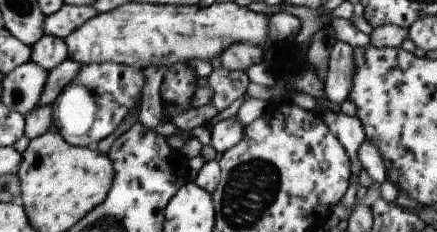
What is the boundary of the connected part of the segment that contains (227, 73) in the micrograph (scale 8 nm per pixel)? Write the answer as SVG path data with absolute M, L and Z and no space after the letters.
M222 67L211 70L205 79L213 92L209 104L218 112L227 108L236 99L245 97L250 83L245 71L231 71Z

